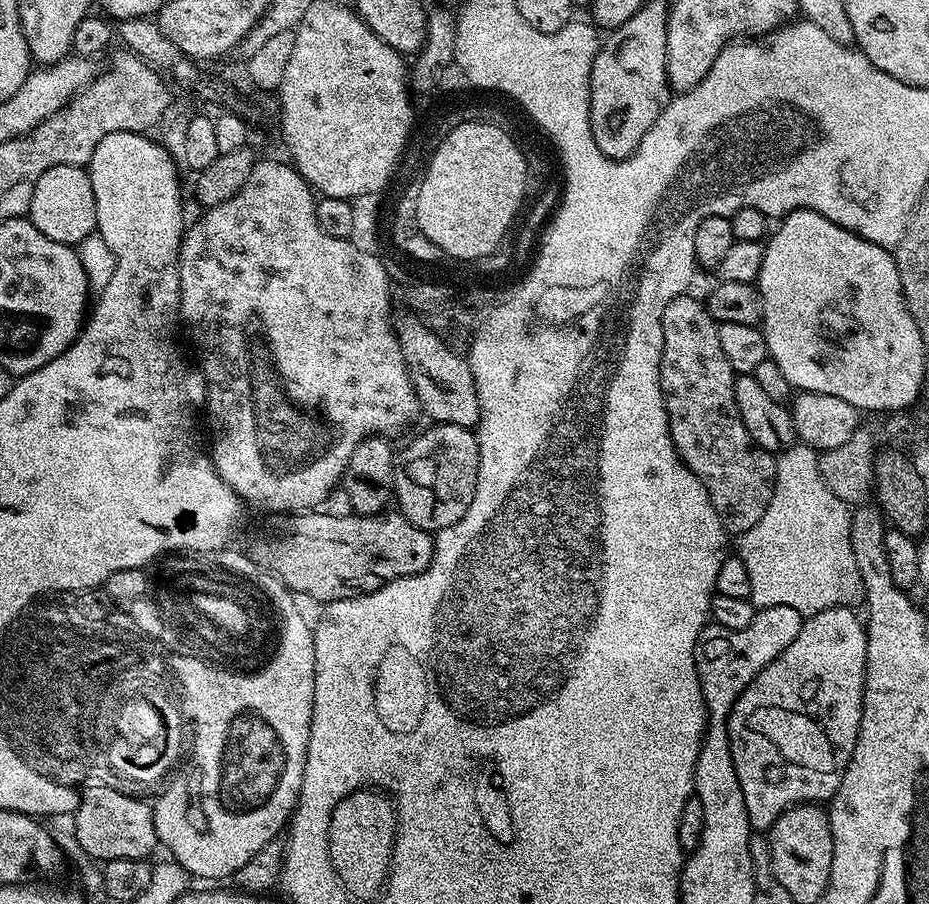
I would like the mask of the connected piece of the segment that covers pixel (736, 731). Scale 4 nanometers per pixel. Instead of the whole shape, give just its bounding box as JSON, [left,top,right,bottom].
[728,606,866,829]

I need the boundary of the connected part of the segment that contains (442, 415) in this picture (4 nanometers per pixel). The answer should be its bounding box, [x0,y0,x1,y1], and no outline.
[395,314,480,429]

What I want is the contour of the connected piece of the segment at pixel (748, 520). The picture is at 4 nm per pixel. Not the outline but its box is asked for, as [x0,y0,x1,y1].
[660,294,776,534]

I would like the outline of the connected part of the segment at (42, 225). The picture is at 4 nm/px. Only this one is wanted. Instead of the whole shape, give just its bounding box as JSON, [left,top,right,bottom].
[27,166,96,246]

